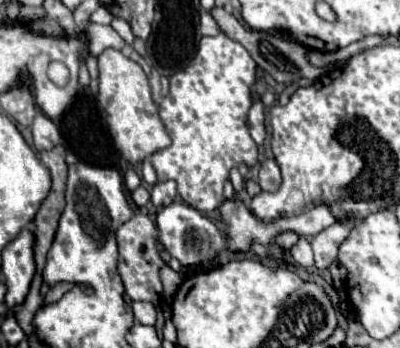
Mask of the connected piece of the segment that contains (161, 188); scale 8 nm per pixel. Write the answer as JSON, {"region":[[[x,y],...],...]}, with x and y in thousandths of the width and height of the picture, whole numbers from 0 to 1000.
{"region":[[[418,517],[418,523],[393,523],[393,529],[383,534],[383,552],[378,552],[378,580],[383,580],[393,598],[423,592],[438,569],[443,569],[443,529],[438,529],[433,517]]]}

